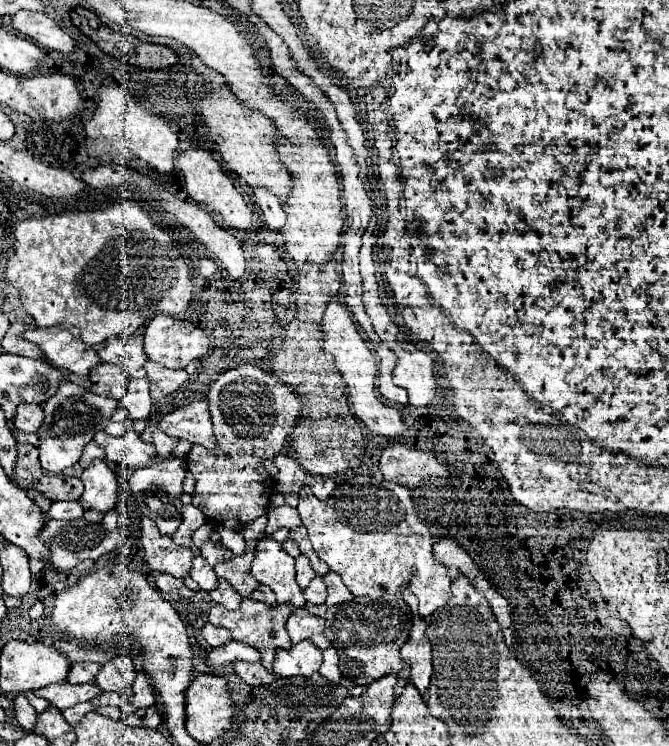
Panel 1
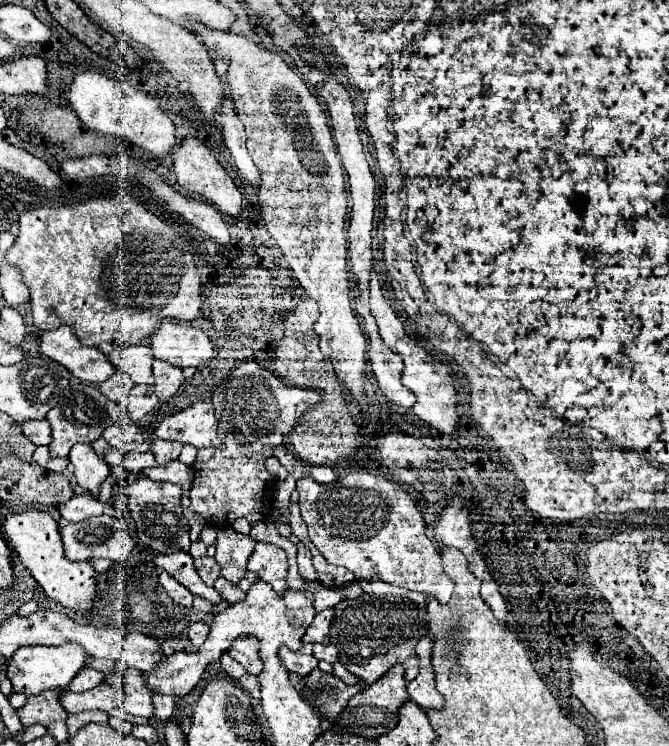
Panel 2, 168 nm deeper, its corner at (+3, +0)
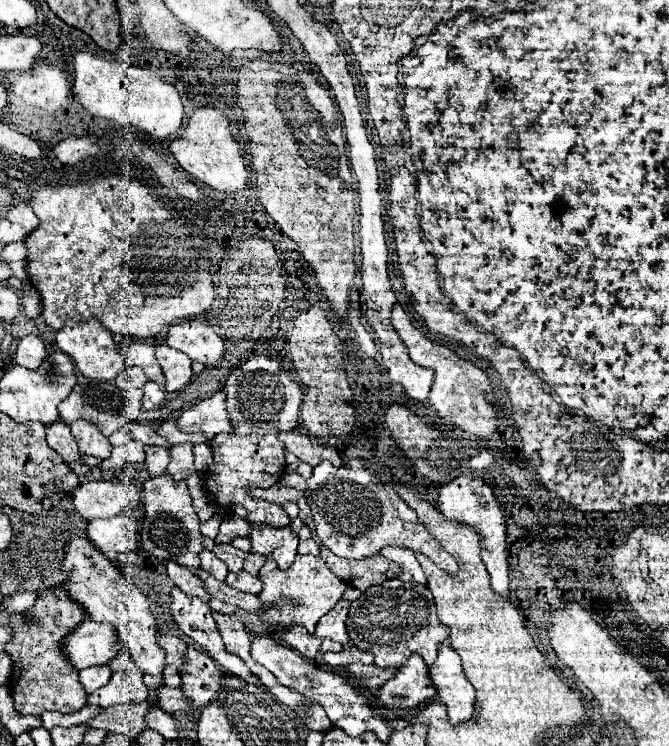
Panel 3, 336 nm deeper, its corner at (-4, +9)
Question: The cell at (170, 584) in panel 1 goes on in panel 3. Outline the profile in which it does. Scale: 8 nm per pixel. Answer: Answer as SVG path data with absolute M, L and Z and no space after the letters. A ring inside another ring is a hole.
M168 561L168 577L176 583L176 587L180 587L188 597L198 597L202 601L210 601L210 595L206 593L206 589L200 585L200 579L192 573L192 569L188 567L180 567L174 561Z

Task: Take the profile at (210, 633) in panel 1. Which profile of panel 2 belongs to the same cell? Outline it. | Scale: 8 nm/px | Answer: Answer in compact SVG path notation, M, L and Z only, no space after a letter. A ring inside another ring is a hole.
M195 622L189 626L187 630L187 638L193 642L193 644L203 644L205 636L209 634L209 626L203 624L203 622Z

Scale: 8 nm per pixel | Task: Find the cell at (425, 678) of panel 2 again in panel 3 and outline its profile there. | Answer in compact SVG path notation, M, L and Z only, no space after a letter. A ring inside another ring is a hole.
M442 643L438 647L438 659L430 665L430 679L436 689L436 699L448 707L448 719L452 723L462 723L472 717L474 689L462 673L458 653L450 645Z

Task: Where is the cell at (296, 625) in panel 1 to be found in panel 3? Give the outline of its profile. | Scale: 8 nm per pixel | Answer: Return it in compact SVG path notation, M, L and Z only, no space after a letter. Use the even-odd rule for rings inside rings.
M340 599L332 611L328 611L316 625L314 635L316 637L324 637L324 639L332 639L338 643L350 643L348 641L348 633L346 633L346 617L348 617L348 609L350 609L350 601Z

